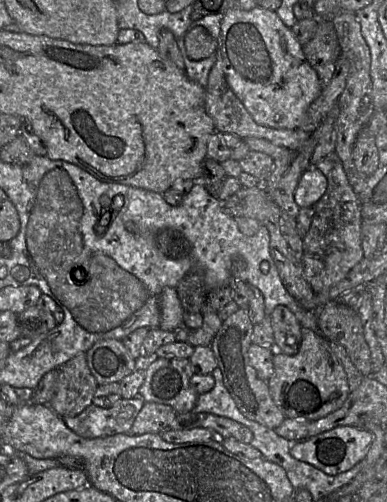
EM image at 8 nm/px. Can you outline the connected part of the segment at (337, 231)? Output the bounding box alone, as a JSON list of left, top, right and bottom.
[302,152,362,293]

